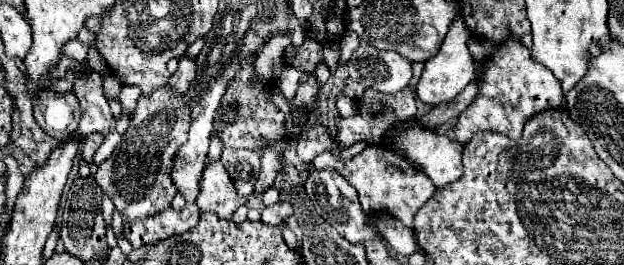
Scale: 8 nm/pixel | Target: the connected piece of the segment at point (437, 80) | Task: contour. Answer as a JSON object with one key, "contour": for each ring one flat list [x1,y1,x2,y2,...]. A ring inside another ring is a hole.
{"contour":[[453,21,439,53,435,57,431,57,429,61,425,61,425,69,423,69,423,75,421,75,419,85,417,85,417,97,423,103,427,103,431,107,435,107,439,103,449,103,473,79,473,57,469,53,467,39,469,39,469,31,467,31,465,23,463,21]]}

